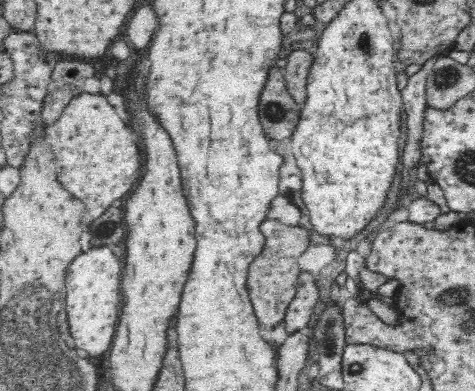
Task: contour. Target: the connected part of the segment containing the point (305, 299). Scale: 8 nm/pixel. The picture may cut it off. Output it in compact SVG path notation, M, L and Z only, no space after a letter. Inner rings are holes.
M300 271L296 297L292 300L290 307L285 313L283 323L287 328L287 333L306 329L317 301L319 301L319 287L315 285L315 274L309 271Z

